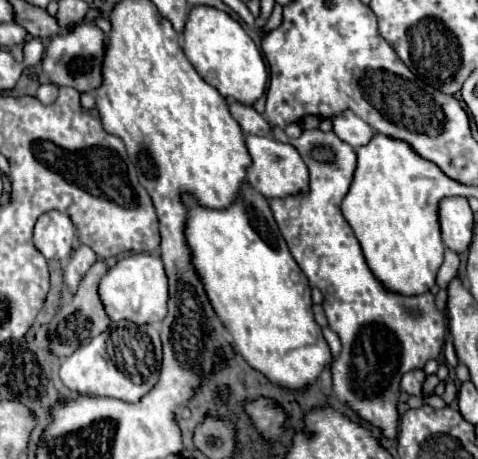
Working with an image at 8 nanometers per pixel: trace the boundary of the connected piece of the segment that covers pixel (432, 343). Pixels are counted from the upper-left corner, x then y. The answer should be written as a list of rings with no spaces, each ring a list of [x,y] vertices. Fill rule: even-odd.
[[[274,127],[272,133],[278,141],[292,143],[310,169],[308,195],[270,199],[270,207],[278,229],[292,257],[308,277],[310,287],[318,287],[322,291],[322,307],[326,311],[328,325],[342,341],[342,351],[332,363],[334,395],[358,413],[360,419],[380,429],[386,439],[396,439],[400,379],[408,371],[424,369],[426,361],[438,359],[446,339],[446,317],[436,307],[430,291],[412,297],[388,291],[366,265],[360,243],[340,211],[340,203],[350,189],[356,169],[354,147],[338,139],[334,131],[302,131],[298,139],[288,137],[280,127]],[[316,147],[328,147],[334,155],[332,161],[314,159],[312,149]],[[412,309],[420,315],[410,315]]]

